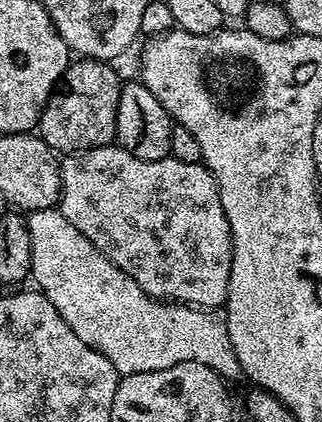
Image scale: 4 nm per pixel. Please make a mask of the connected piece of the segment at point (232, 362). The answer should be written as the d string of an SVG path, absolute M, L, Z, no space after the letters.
M60 208L42 209L30 214L27 219L32 241L31 277L35 279L40 292L45 294L49 303L57 307L57 315L73 327L73 335L81 339L81 343L89 343L121 375L144 373L145 371L161 371L165 367L173 367L177 363L196 361L209 366L213 372L228 382L234 383L243 377L241 363L237 363L237 351L233 351L233 342L229 340L229 327L226 316L218 312L208 311L202 307L192 307L182 303L172 303L151 297L133 278L125 275L111 262L105 254L73 223L65 219Z

